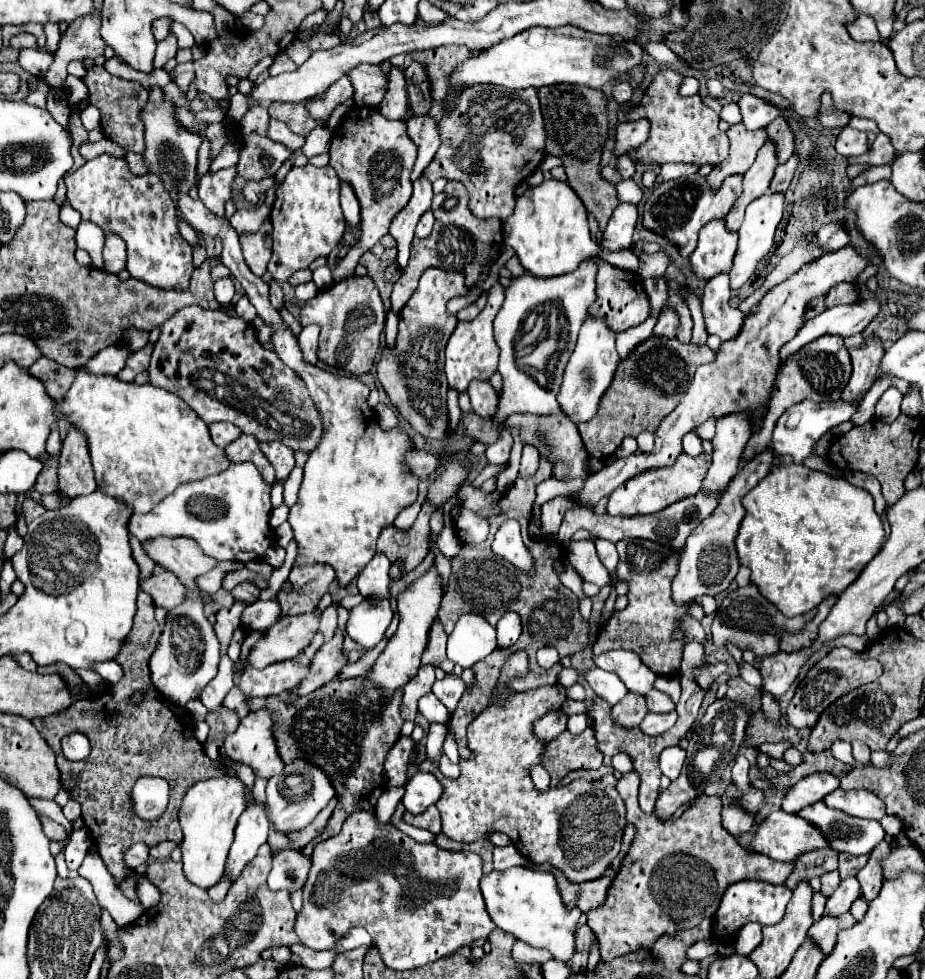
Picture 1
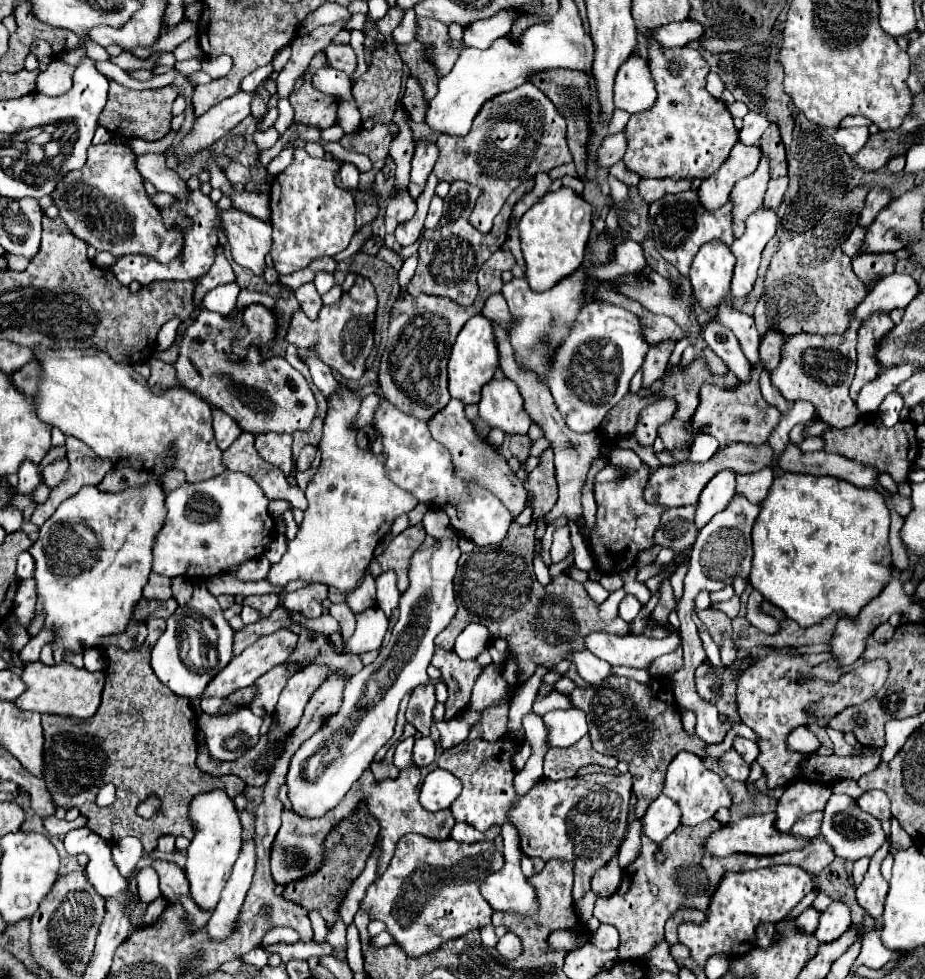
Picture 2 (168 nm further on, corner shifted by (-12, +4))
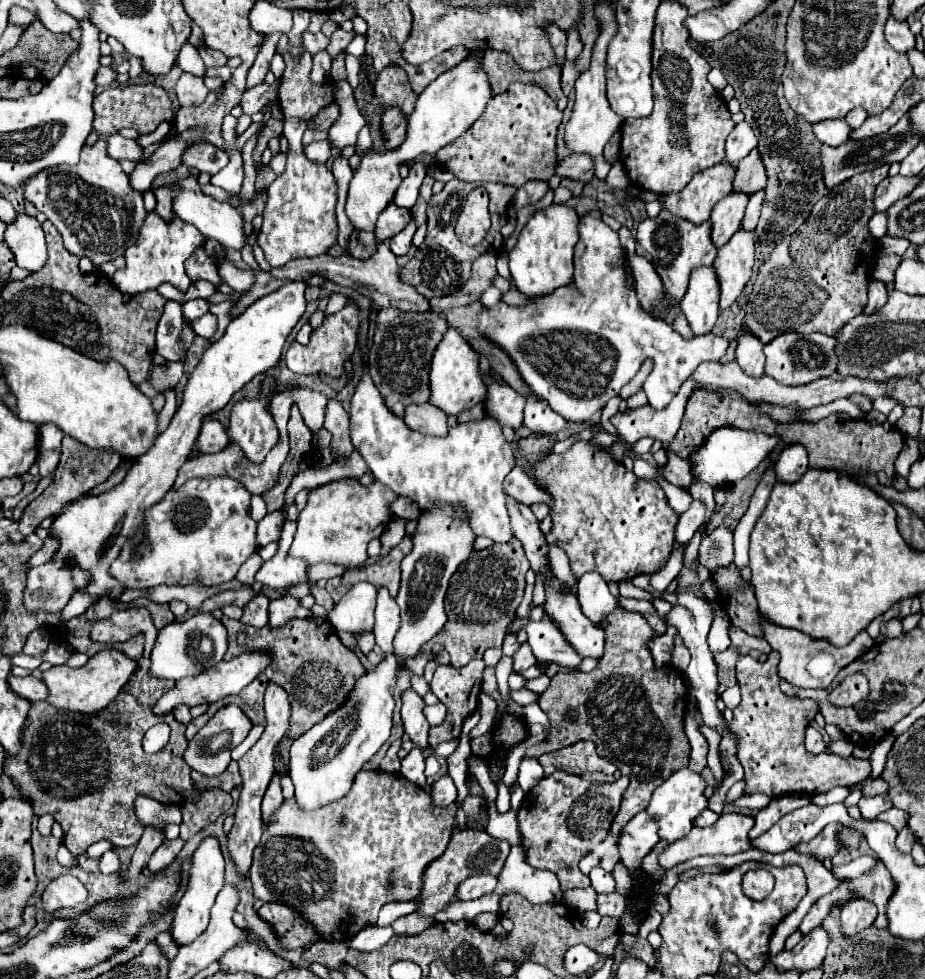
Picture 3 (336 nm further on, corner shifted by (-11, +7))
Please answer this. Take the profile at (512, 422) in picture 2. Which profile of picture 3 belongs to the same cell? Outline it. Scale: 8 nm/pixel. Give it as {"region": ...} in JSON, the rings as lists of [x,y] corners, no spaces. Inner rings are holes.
{"region":[[[492,382],[488,386],[488,398],[484,402],[486,414],[500,422],[500,426],[510,426],[518,430],[522,426],[522,410],[524,410],[524,396],[520,396],[514,388],[502,382]]]}

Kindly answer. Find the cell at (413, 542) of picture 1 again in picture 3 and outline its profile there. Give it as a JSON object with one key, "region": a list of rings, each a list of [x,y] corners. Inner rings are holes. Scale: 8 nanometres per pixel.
{"region":[[[404,536],[404,540],[394,546],[382,560],[374,562],[372,566],[344,572],[342,582],[344,584],[356,584],[356,582],[372,582],[376,588],[386,586],[392,596],[396,596],[400,586],[400,562],[402,558],[412,550],[412,536]]]}

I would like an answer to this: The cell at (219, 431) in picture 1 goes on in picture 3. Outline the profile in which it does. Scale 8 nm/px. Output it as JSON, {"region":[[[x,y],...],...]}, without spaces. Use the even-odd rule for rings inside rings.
{"region":[[[208,418],[202,424],[200,436],[198,436],[198,446],[204,454],[212,454],[212,452],[220,452],[222,448],[226,448],[230,444],[226,428],[222,426],[220,420],[216,418]]]}

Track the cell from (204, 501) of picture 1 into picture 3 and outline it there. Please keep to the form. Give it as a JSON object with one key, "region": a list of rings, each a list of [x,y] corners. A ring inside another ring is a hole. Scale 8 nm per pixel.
{"region":[[[228,476],[216,478],[192,478],[182,488],[170,490],[156,506],[146,510],[146,532],[150,538],[150,550],[136,554],[130,544],[124,544],[120,558],[112,564],[110,572],[124,582],[126,588],[152,588],[160,584],[222,584],[236,578],[238,568],[258,550],[256,544],[256,520],[250,516],[252,494],[236,480]]]}

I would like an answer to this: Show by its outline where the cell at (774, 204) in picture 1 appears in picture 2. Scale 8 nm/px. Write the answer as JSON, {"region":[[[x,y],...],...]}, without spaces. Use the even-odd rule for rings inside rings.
{"region":[[[759,209],[747,219],[745,233],[733,241],[731,253],[735,255],[735,269],[731,279],[731,295],[745,297],[757,279],[757,269],[761,261],[761,251],[767,241],[775,235],[777,213]]]}

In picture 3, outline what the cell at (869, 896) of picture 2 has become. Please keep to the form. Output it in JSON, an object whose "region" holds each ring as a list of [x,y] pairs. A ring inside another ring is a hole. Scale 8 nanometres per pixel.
{"region":[[[864,898],[848,900],[842,904],[842,914],[840,914],[842,932],[846,936],[854,936],[864,928],[868,928],[876,920],[876,916],[878,916],[876,906],[870,900],[864,900]]]}

